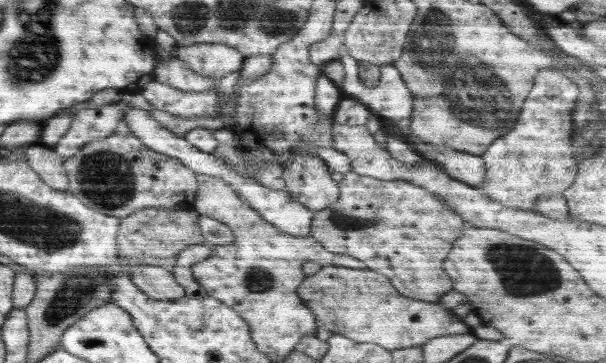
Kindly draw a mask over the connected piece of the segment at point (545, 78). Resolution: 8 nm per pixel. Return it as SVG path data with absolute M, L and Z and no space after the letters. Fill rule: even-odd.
M561 69L543 70L537 78L535 78L535 88L529 92L525 106L507 134L503 134L501 138L495 139L489 148L482 154L483 162L485 162L485 179L483 183L475 186L481 190L486 198L500 204L500 206L508 207L516 210L535 213L536 203L543 197L543 194L562 194L571 186L578 170L578 161L573 158L573 107L577 101L577 84L571 82L571 78L567 78Z

